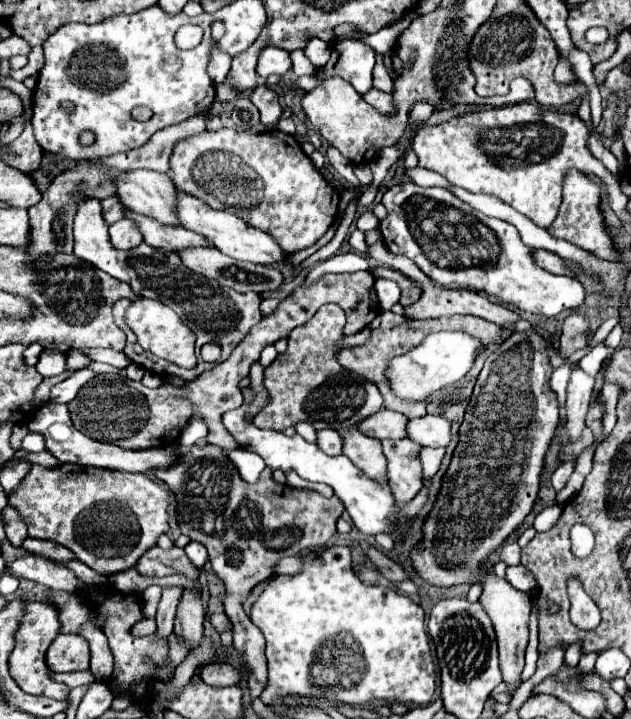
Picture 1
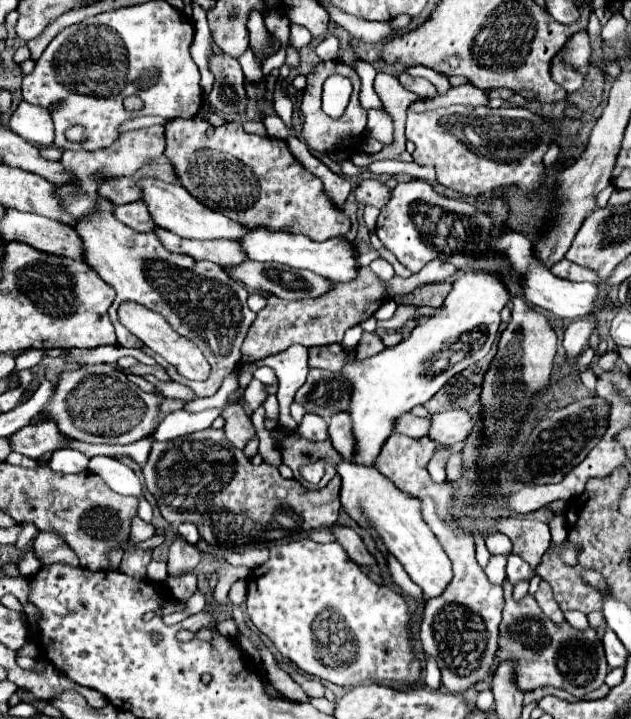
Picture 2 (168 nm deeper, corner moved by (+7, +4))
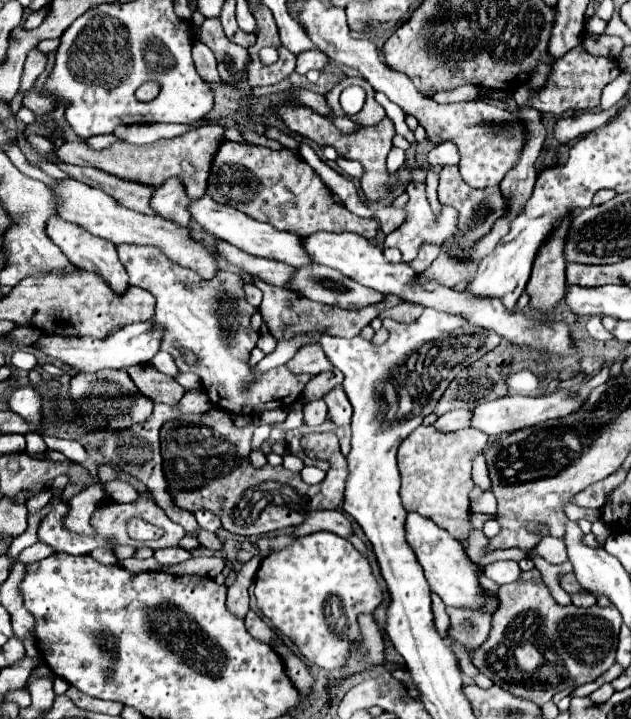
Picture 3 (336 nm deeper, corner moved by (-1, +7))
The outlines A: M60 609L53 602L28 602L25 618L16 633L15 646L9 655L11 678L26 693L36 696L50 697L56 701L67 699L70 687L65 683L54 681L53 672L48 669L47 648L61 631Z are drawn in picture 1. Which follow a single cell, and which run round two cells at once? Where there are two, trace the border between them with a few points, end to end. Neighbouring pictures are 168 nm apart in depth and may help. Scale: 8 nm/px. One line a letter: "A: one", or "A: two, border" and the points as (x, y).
A: one

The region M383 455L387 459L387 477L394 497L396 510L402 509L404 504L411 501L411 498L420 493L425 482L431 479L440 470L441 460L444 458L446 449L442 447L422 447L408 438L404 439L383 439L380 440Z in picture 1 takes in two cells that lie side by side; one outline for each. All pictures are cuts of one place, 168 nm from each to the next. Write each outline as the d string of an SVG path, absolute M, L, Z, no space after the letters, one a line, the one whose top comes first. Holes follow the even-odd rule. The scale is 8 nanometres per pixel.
M385 438L380 440L380 443L387 459L388 485L394 497L394 506L396 510L400 510L420 493L426 482L422 477L422 466L419 462L422 446L408 438Z
M422 447L420 450L419 462L422 466L422 477L426 482L440 470L445 450L442 447Z

